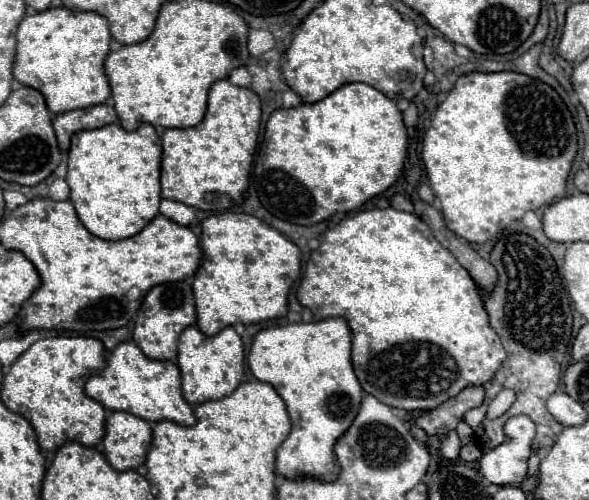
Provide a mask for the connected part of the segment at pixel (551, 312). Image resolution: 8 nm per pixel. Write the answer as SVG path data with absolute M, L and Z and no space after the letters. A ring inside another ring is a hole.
M528 234L502 236L492 250L490 262L498 270L498 282L494 292L488 296L488 302L486 294L482 296L486 312L490 316L490 326L500 336L502 346L506 350L506 360L502 362L502 368L498 368L496 376L484 384L484 404L466 412L462 420L474 430L478 444L486 450L492 450L498 444L506 442L502 426L508 418L520 414L530 416L536 424L532 452L538 452L542 448L550 448L556 436L562 432L562 426L546 410L546 400L550 394L556 392L560 384L560 364L564 360L572 332L570 302L550 252ZM502 388L512 388L516 392L516 402L504 416L490 420L486 418L486 408Z

